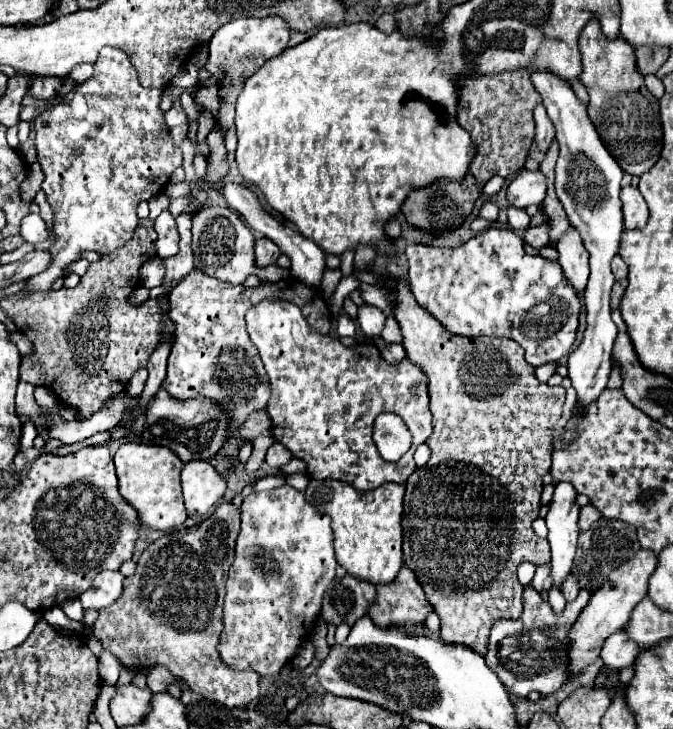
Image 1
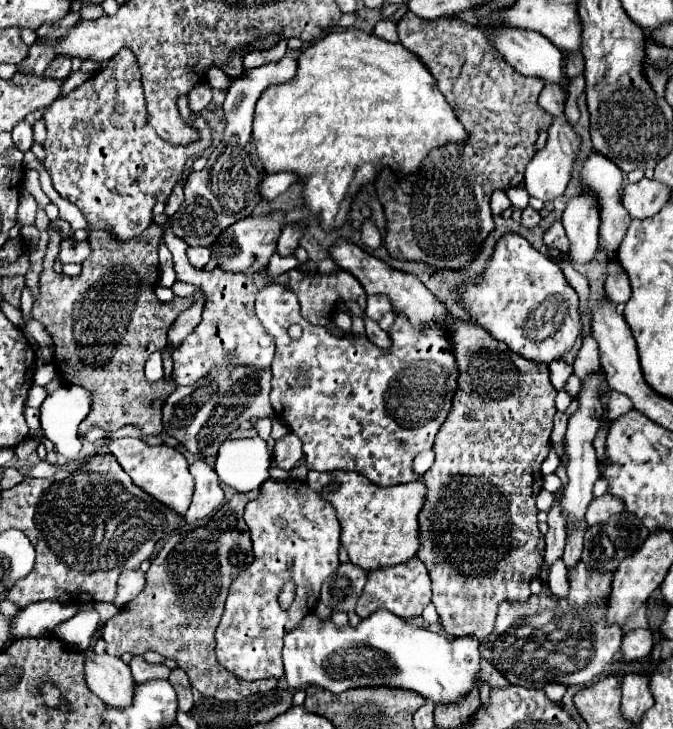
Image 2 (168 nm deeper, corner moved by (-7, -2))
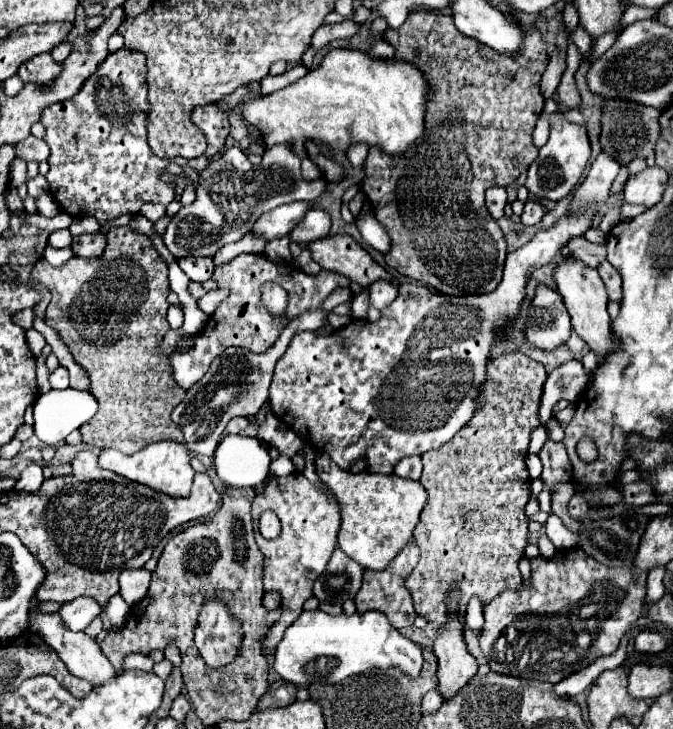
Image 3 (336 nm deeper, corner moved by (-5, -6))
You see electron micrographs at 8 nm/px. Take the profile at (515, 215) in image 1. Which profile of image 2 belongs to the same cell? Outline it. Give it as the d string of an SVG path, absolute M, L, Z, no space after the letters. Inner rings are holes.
M526 207L524 211L522 211L522 225L526 225L526 227L536 227L538 223L540 223L540 213L538 211L534 211L532 207Z

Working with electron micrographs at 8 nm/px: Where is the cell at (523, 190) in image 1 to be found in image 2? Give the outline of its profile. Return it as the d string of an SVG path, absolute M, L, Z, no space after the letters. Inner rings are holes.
M566 115L554 117L552 125L548 129L546 145L534 155L534 159L528 163L526 173L524 173L526 191L530 193L530 197L542 199L542 201L552 201L552 199L560 197L572 179L572 165L578 157L578 151L580 151L580 135L574 129L574 125L568 123Z

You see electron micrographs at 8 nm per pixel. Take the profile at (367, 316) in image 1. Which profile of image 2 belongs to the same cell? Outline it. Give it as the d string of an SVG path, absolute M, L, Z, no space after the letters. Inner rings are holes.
M372 295L372 297L368 297L366 313L370 315L370 319L380 321L380 317L384 313L388 313L388 311L392 311L392 303L390 303L390 299L386 295Z

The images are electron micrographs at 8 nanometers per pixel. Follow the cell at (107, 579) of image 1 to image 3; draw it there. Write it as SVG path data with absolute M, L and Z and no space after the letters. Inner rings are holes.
M126 569L120 573L120 595L128 605L136 605L144 599L150 585L150 571Z

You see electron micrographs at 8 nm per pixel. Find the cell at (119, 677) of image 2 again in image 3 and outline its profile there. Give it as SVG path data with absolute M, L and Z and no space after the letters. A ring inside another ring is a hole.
M30 613L30 629L34 633L38 633L60 655L60 659L66 663L66 667L68 667L68 671L72 675L90 681L92 687L106 685L110 679L114 679L118 675L118 671L114 669L114 665L110 663L110 659L106 659L106 655L102 655L98 643L92 637L88 637L86 633L82 633L82 631L80 633L70 631L62 623L62 619L60 619L58 613L46 613L46 615L42 615L42 613Z

